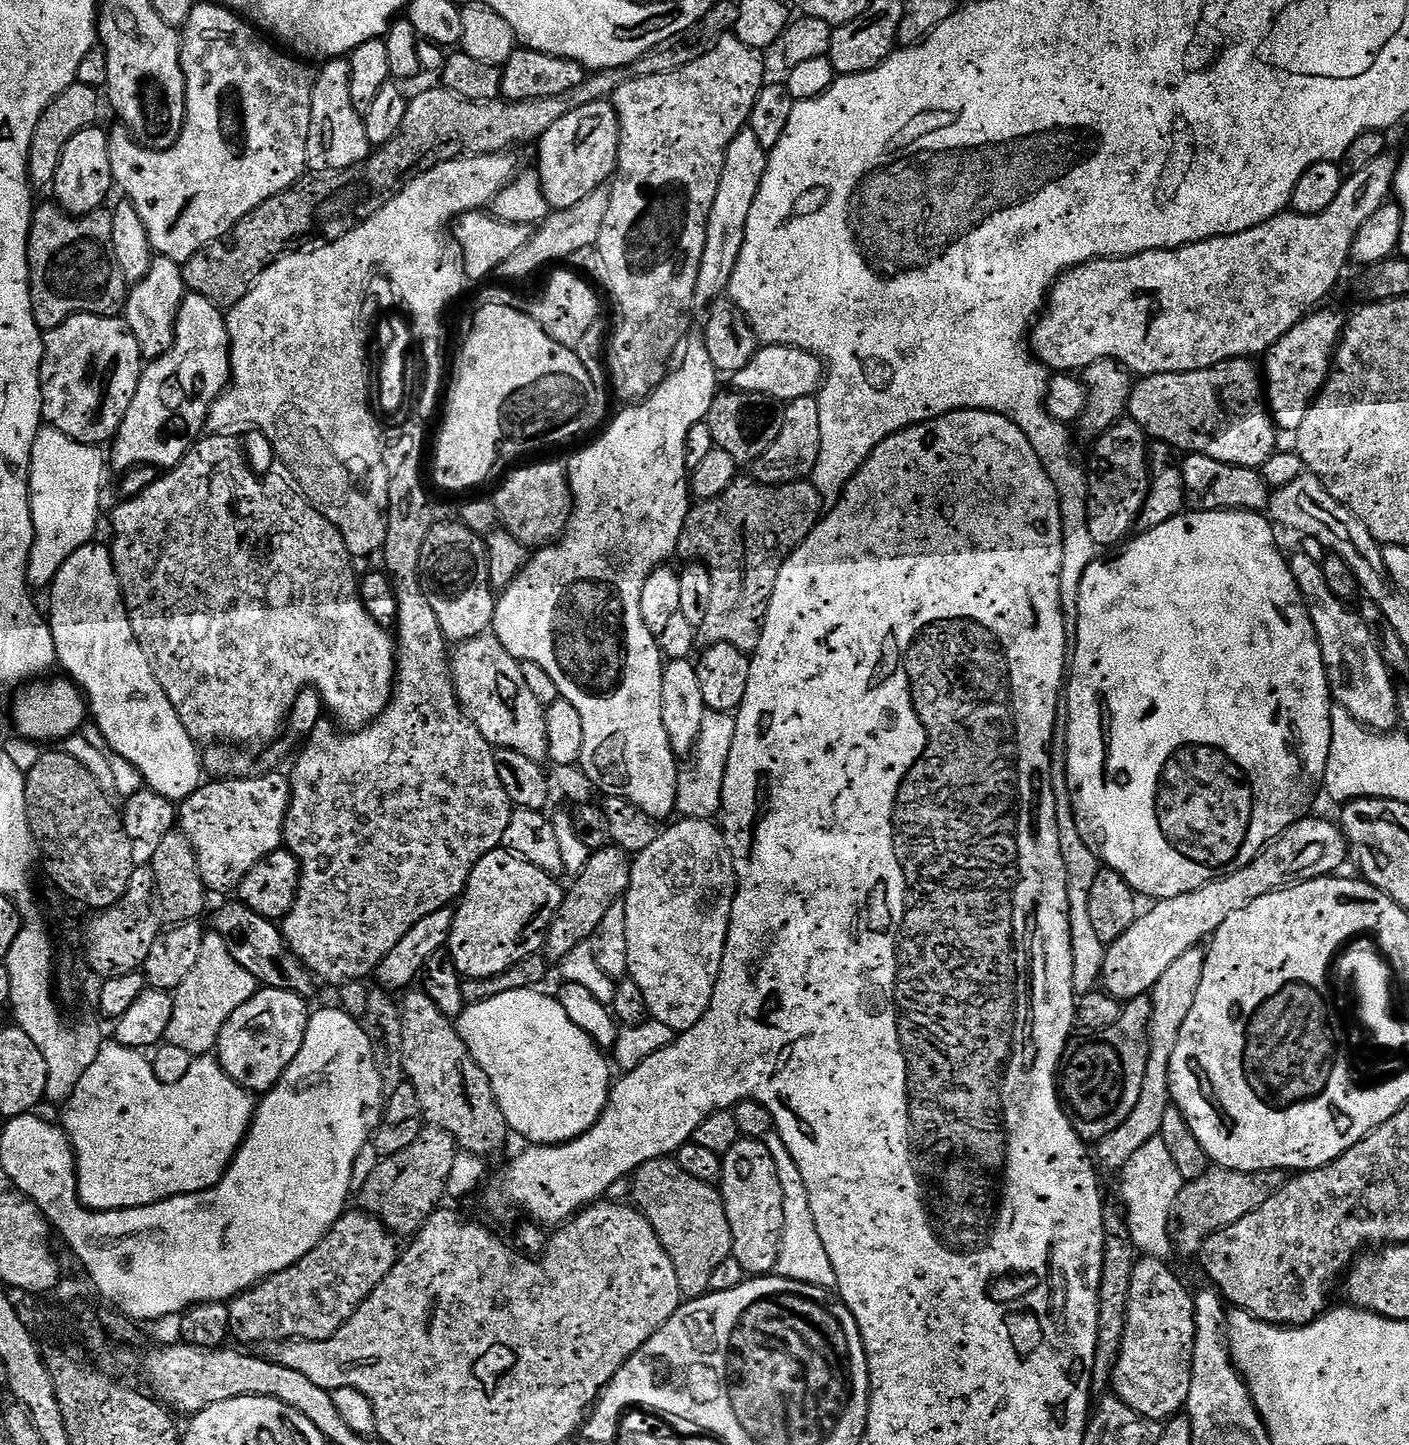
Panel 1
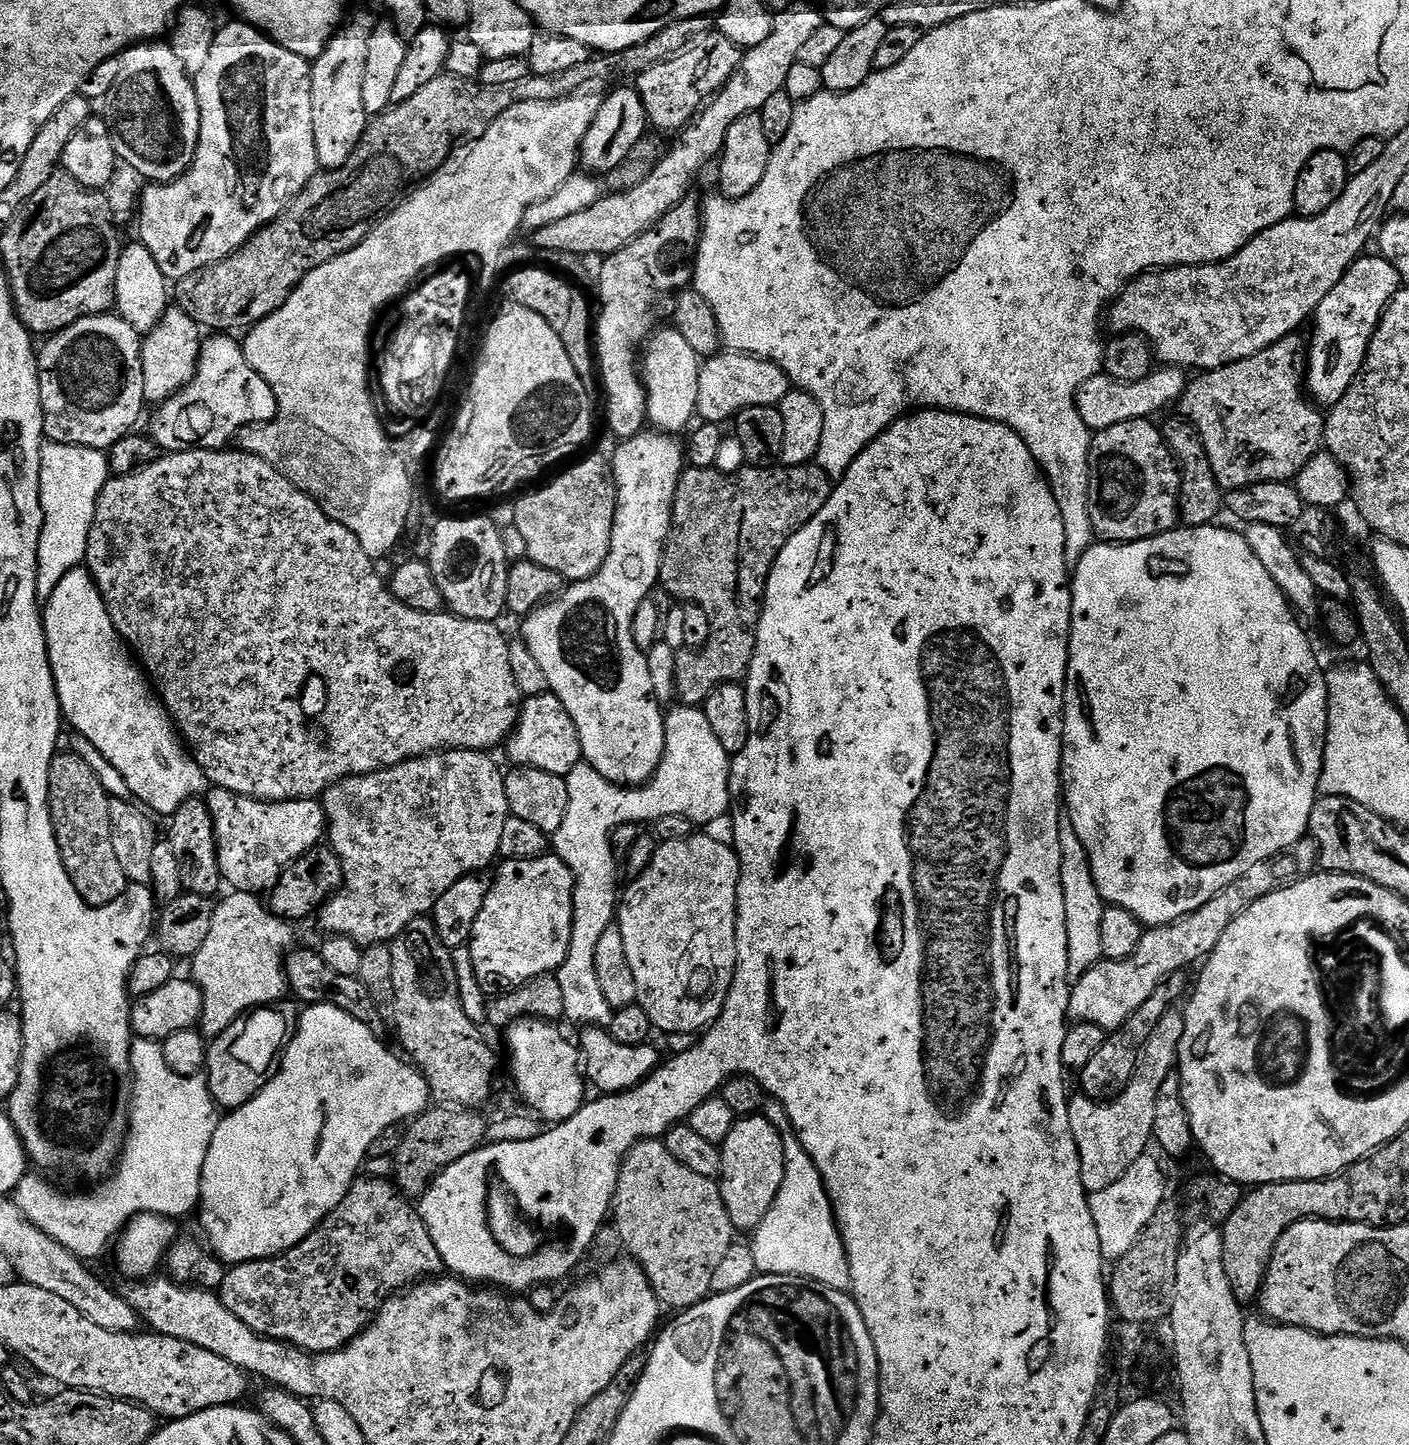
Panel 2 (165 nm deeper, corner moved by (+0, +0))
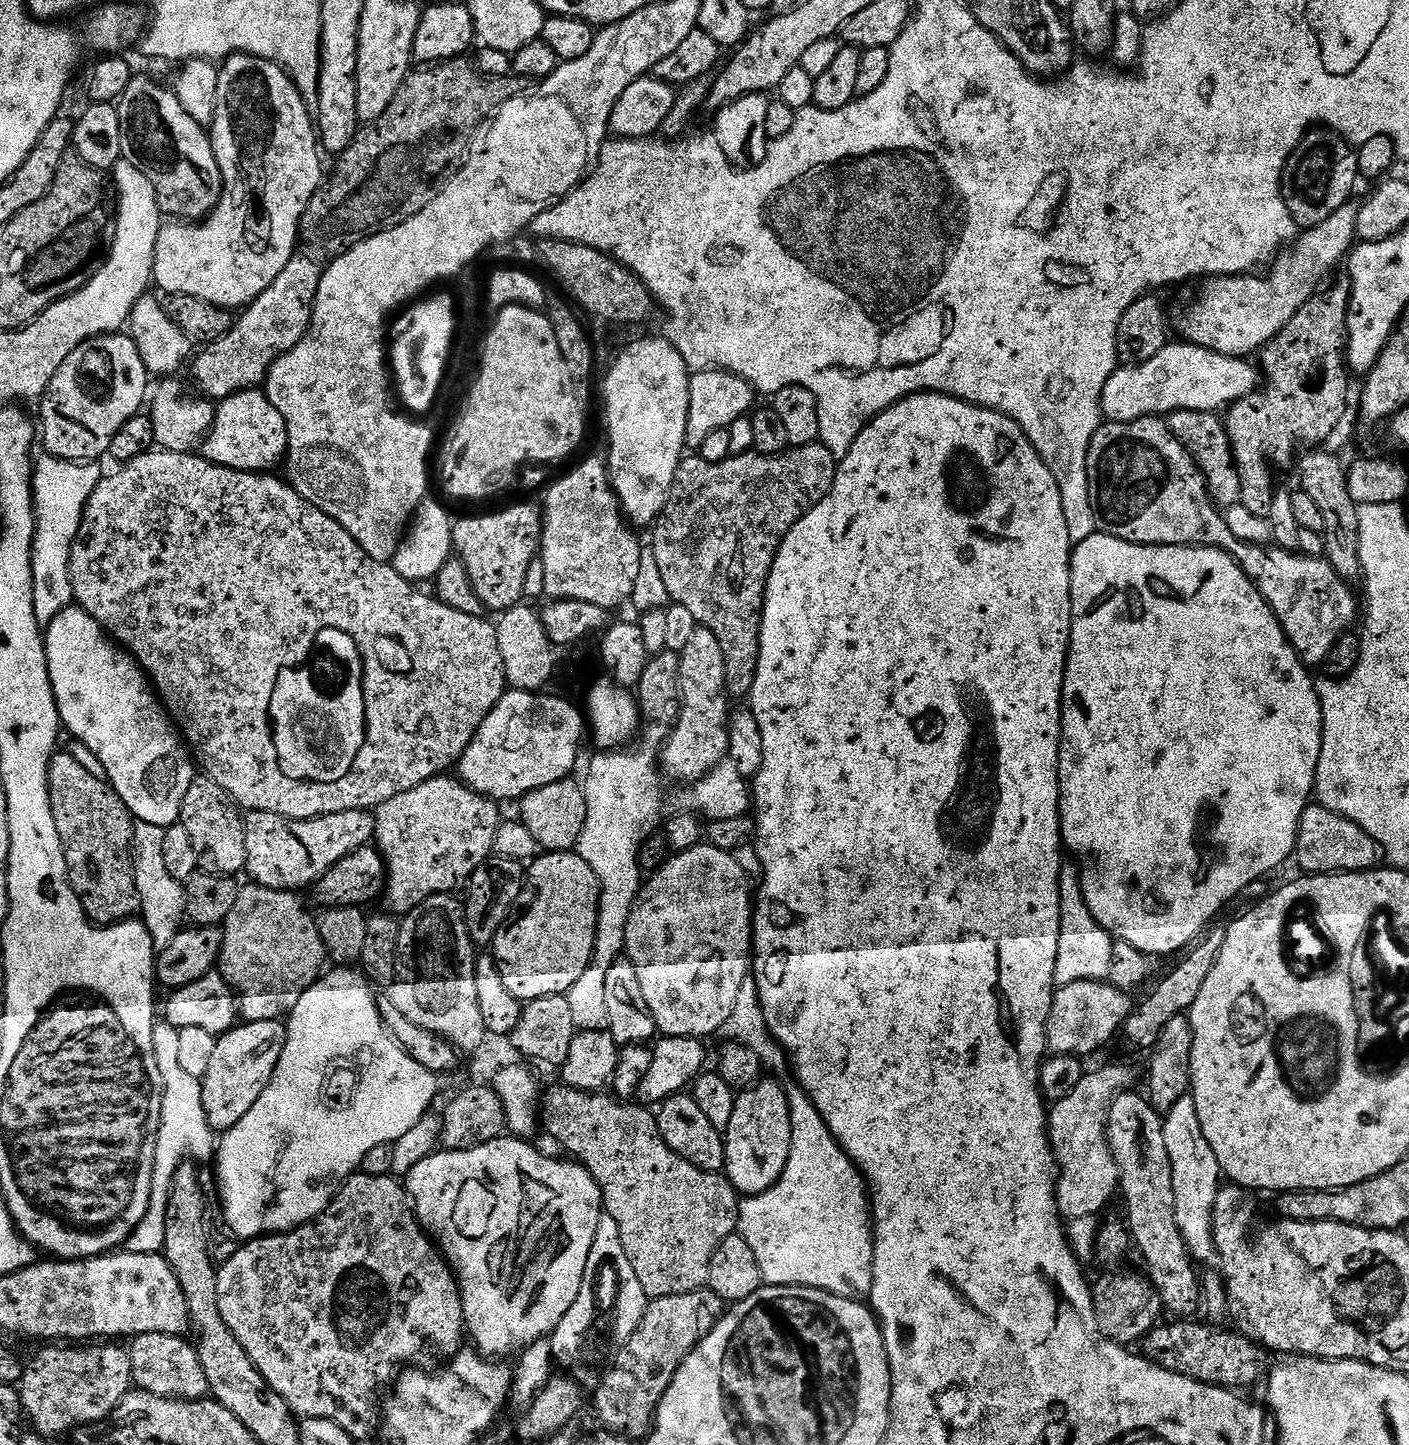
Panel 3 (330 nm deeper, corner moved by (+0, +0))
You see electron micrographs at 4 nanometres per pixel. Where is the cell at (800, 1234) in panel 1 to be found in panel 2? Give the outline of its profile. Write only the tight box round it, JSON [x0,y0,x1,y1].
[750,1099,851,1293]

